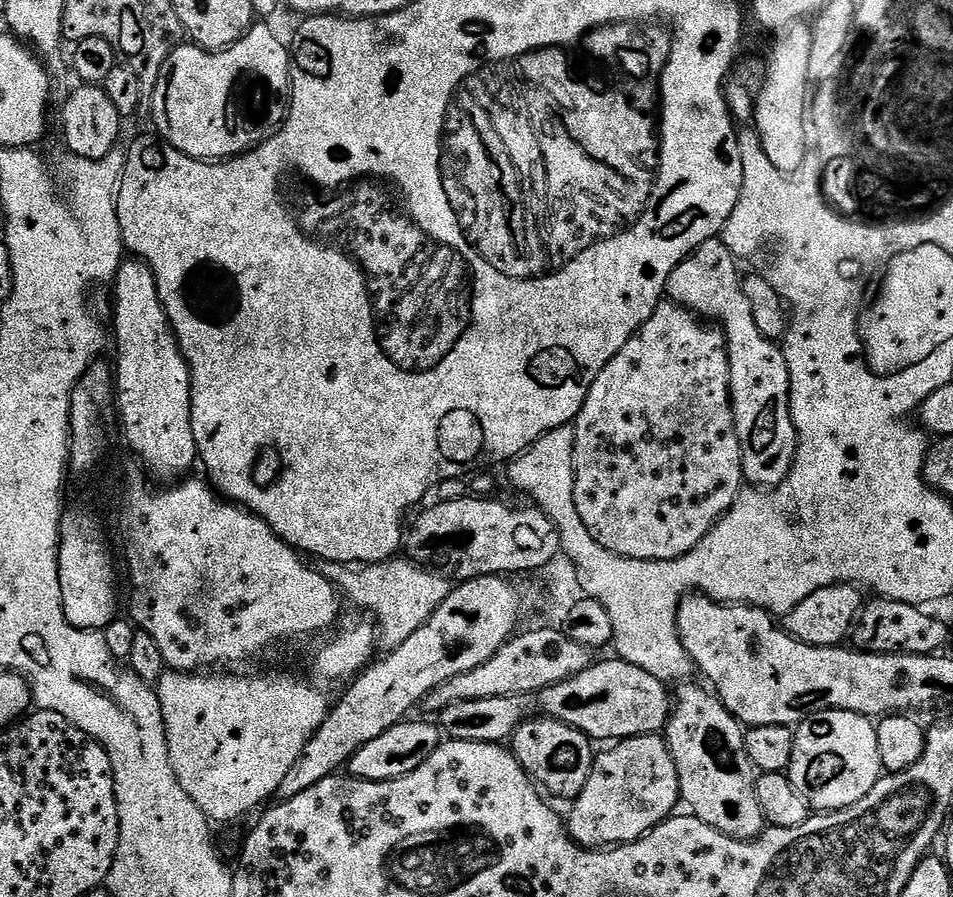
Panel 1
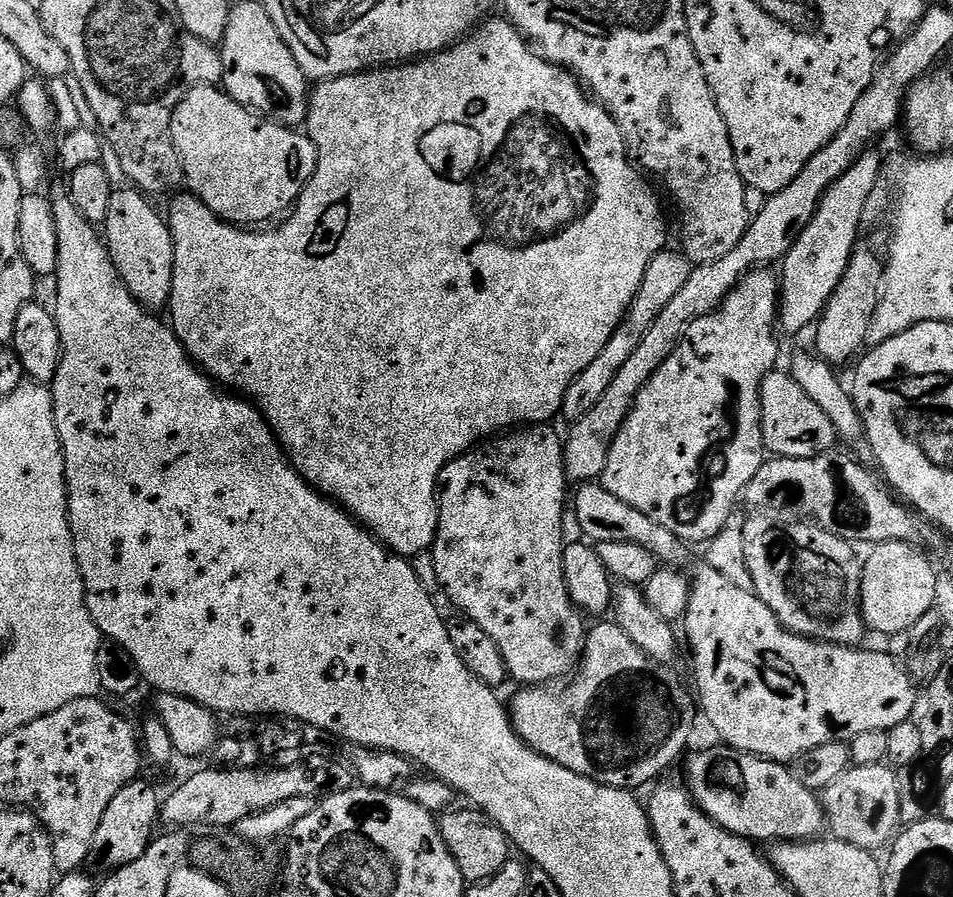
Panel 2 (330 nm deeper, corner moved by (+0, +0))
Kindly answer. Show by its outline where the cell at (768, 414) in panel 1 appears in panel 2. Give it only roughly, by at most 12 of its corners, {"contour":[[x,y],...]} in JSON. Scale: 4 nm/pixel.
{"contour":[[743,521],[784,628],[856,646],[861,561],[814,522]]}

